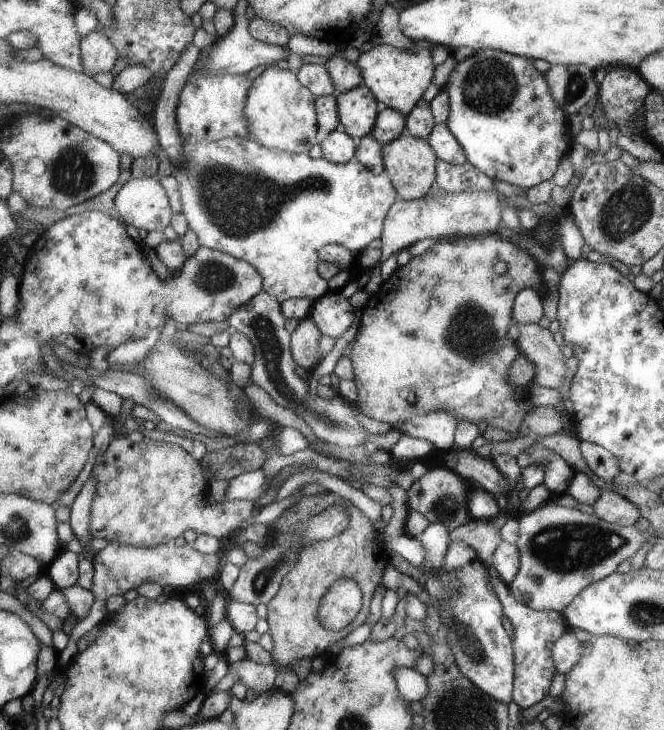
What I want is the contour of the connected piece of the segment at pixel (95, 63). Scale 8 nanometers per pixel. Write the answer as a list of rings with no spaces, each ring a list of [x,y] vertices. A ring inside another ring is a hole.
[[[97,27],[81,39],[81,52],[84,73],[91,77],[100,72],[110,72],[118,58],[118,50],[102,32],[102,27]]]

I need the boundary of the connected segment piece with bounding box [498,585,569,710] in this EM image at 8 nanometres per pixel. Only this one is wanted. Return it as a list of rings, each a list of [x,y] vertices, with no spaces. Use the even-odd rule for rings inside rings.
[[[499,585],[498,598],[505,608],[506,618],[510,620],[514,632],[514,656],[516,657],[516,682],[514,683],[513,701],[521,710],[540,702],[550,690],[557,666],[553,660],[554,643],[569,632],[566,618],[558,611],[537,611],[522,604],[508,590]]]

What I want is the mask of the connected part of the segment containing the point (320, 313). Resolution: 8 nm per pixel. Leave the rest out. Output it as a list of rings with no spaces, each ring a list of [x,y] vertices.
[[[330,291],[326,296],[314,300],[310,317],[322,334],[338,339],[344,332],[348,332],[356,310],[348,301],[349,298],[342,296],[339,291]]]

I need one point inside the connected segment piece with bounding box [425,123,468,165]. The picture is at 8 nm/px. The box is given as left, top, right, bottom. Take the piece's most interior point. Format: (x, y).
(448, 148)

